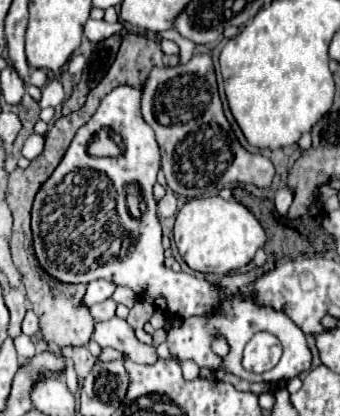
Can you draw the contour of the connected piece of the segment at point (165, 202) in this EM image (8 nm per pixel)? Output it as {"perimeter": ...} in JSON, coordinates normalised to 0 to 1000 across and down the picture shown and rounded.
{"perimeter":[[[491,452],[491,466],[485,466],[485,476],[468,486],[462,505],[468,505],[468,519],[474,519],[474,524],[497,524],[497,519],[515,514],[515,505],[521,505],[521,476],[515,476],[509,457]]]}

